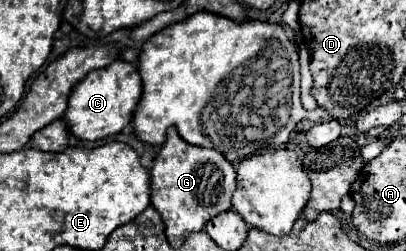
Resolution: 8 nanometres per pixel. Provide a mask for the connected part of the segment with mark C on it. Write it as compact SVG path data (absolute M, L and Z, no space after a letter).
M112 61L104 69L94 69L74 87L74 95L70 95L70 105L64 113L66 127L70 133L82 141L98 141L108 135L120 133L132 121L132 109L138 103L142 79L138 77L138 69L134 63Z

